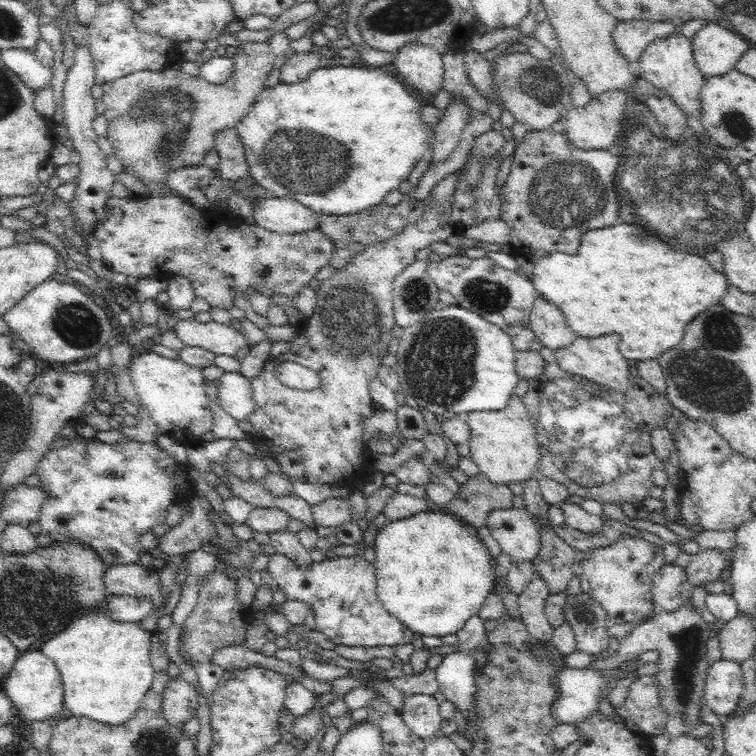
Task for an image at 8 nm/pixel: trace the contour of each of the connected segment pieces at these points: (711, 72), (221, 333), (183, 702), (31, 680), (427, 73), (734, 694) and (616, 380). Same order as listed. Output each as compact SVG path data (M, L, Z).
M708 22L690 36L696 67L705 77L726 74L734 69L741 54L750 49L742 36L722 22Z
M192 319L180 320L174 331L185 346L200 347L214 354L232 357L238 350L251 346L246 336L232 324L218 324L212 321L203 324Z
M179 674L167 680L160 696L162 715L172 725L182 725L195 717L199 691Z
M43 652L20 653L16 662L1 680L6 696L18 708L26 720L50 719L58 710L63 710L62 679L56 663Z
M405 45L397 50L393 63L404 78L403 85L431 103L442 87L442 55L427 45Z
M724 658L709 664L703 698L719 718L735 712L743 692L740 664Z
M577 336L570 346L555 350L554 358L556 364L560 365L560 369L565 373L590 380L606 390L613 389L620 393L626 393L630 389L633 370L626 363L623 354L620 354L618 338L610 338L610 336L582 338Z

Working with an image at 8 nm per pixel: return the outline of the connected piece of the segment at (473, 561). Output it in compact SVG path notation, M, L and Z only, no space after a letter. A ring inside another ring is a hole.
M431 508L410 518L386 523L376 533L372 546L376 552L373 565L379 601L393 617L421 636L457 634L466 621L477 614L485 598L494 592L492 564L486 547L467 524L445 510Z

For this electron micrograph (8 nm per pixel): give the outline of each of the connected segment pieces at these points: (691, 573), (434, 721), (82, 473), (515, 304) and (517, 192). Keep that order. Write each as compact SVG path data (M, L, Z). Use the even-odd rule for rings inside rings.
M714 548L699 551L691 556L689 564L685 569L688 580L694 586L718 581L720 574L730 564L730 557L731 553Z
M430 694L405 695L398 712L406 726L425 741L439 733L443 722L438 710L438 701Z
M76 435L74 438L64 438L64 444L56 448L51 448L50 444L32 470L32 474L36 474L41 481L38 488L46 493L37 519L41 532L50 536L52 541L72 542L77 538L80 542L86 542L108 567L140 564L138 557L146 550L139 544L140 535L165 523L176 500L176 486L172 484L166 468L160 466L164 458L168 456L155 442L137 441L128 436L122 442L105 443L95 437Z
M457 255L442 257L438 262L431 262L428 266L428 275L436 283L440 291L446 291L456 299L456 306L465 310L470 310L473 314L478 314L492 325L498 326L511 338L515 351L536 351L539 352L541 344L531 328L530 316L534 302L538 298L531 280L526 276L520 276L516 271L508 271L500 267L490 257L471 258L467 255Z
M544 129L528 131L515 148L511 169L500 192L500 218L508 225L509 244L516 255L538 263L552 252L576 255L583 235L620 221L614 172L618 156L612 150L580 150L561 133Z

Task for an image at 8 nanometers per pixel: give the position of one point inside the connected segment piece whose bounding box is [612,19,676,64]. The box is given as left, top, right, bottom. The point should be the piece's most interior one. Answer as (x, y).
(631, 37)

